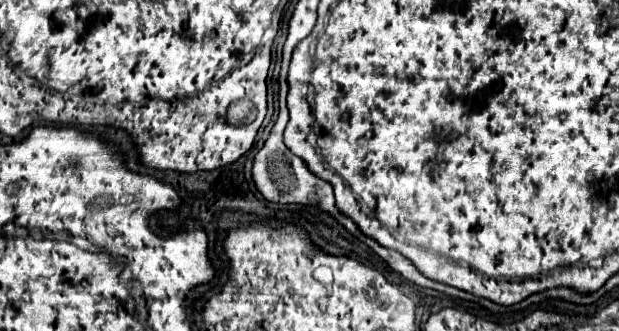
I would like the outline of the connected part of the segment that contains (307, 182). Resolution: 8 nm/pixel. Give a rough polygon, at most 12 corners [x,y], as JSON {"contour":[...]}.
{"contour":[[268,136],[252,178],[270,202],[314,204],[352,234],[332,184],[314,176],[282,138]]}

